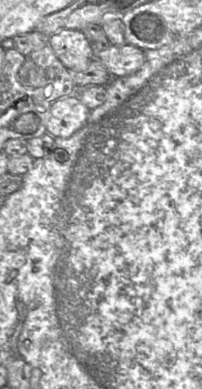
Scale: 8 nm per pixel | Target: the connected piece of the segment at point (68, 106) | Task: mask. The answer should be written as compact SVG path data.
M76 94L54 101L49 112L47 133L54 138L70 137L86 124L90 111Z

